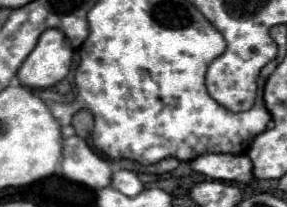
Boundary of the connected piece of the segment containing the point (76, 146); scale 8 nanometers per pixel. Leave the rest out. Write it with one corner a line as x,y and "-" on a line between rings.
82,137
64,139
62,171
70,181
82,183
90,189
108,187
112,181
112,163
94,153

